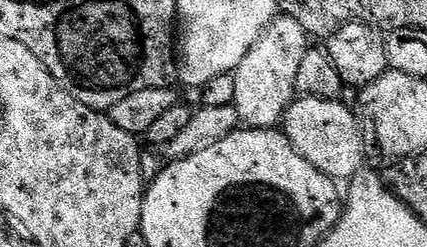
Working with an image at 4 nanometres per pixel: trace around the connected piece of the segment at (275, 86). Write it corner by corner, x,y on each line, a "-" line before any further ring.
279,16
262,32
259,40
243,56
233,71
235,92
232,108
237,113
238,123
250,130
267,130
276,127
284,119
285,109
297,94
299,64
307,49
307,35
298,21
288,16

